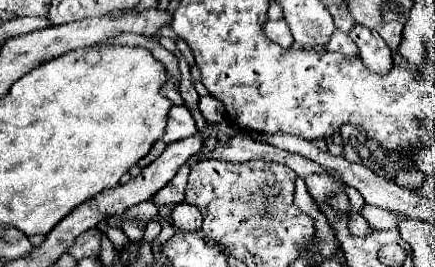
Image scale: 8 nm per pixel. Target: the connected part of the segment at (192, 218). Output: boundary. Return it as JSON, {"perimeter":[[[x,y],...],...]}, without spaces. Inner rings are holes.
{"perimeter":[[[181,203],[181,205],[175,205],[171,213],[171,223],[183,231],[199,231],[203,223],[203,215],[195,205]]]}

